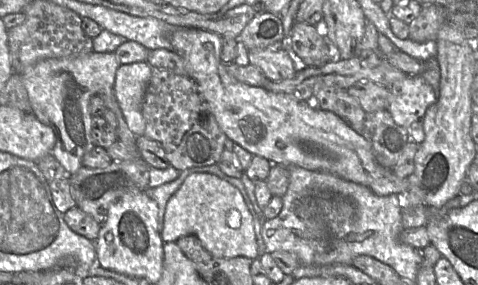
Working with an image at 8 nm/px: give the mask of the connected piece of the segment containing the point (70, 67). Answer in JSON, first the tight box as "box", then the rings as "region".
{"box":[19,51,120,175],"region":[[[93,51],[73,59],[45,59],[19,74],[28,93],[31,112],[55,133],[56,142],[51,154],[70,175],[83,167],[84,155],[95,146],[91,140],[89,100],[94,95],[110,95],[113,92],[120,65],[114,52]]]}

